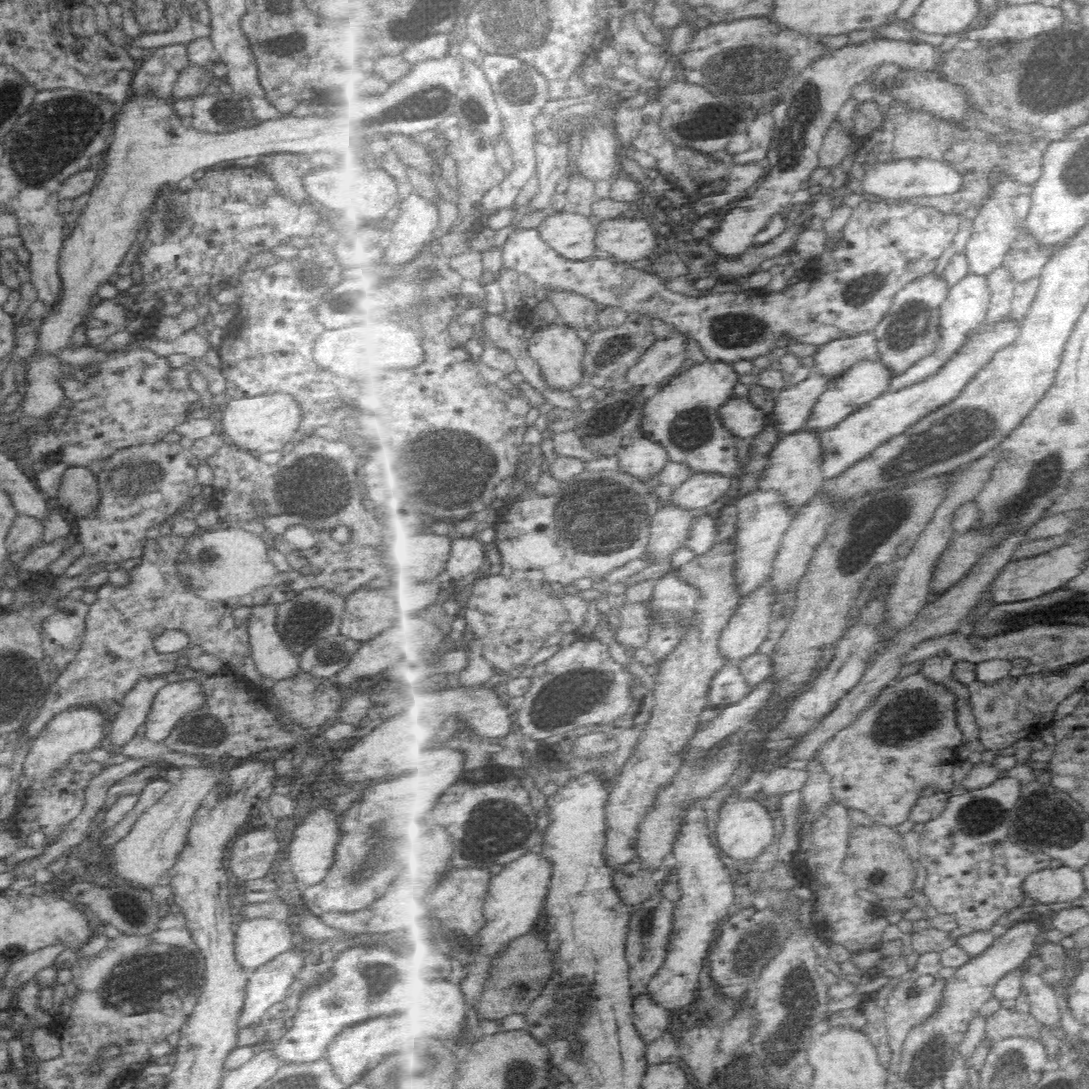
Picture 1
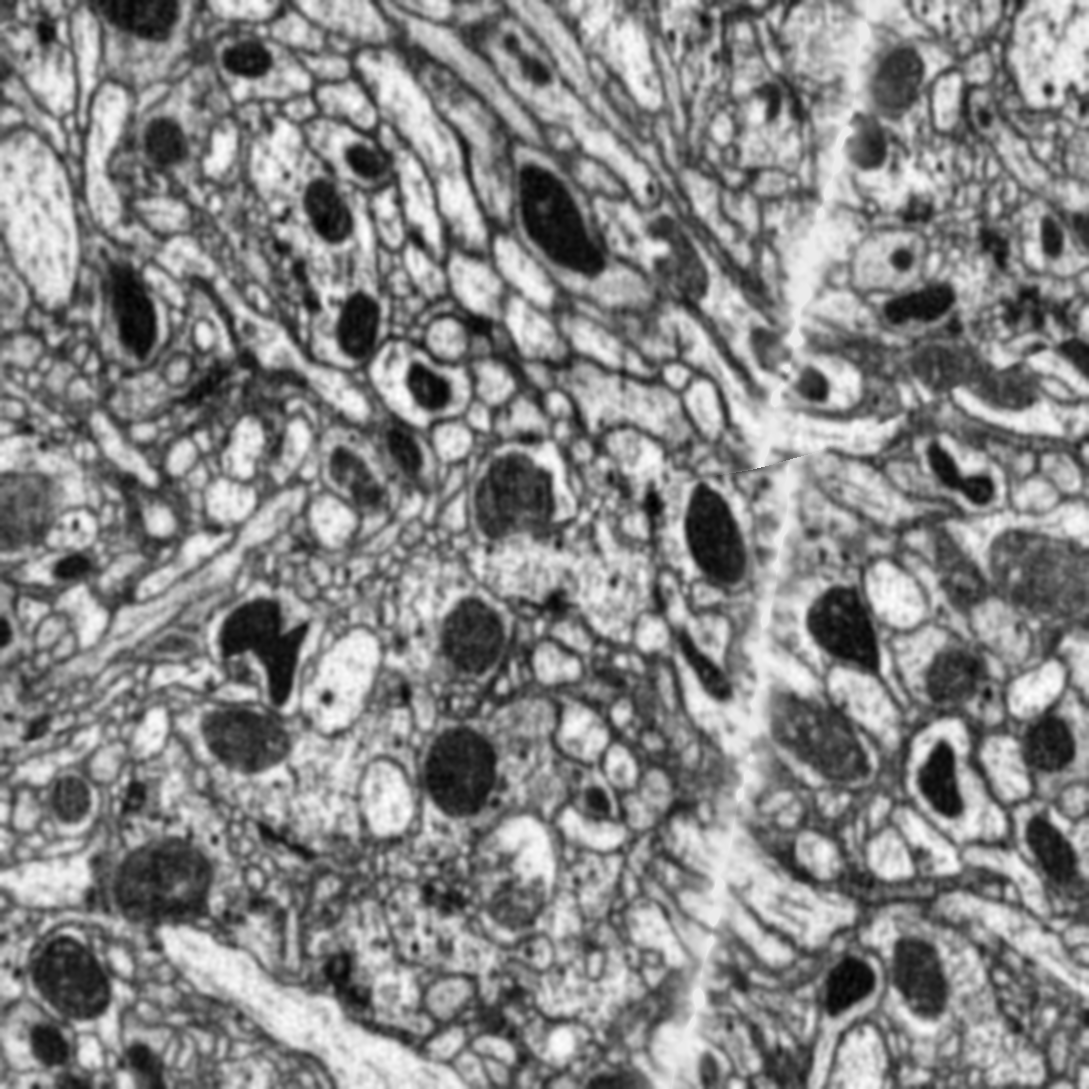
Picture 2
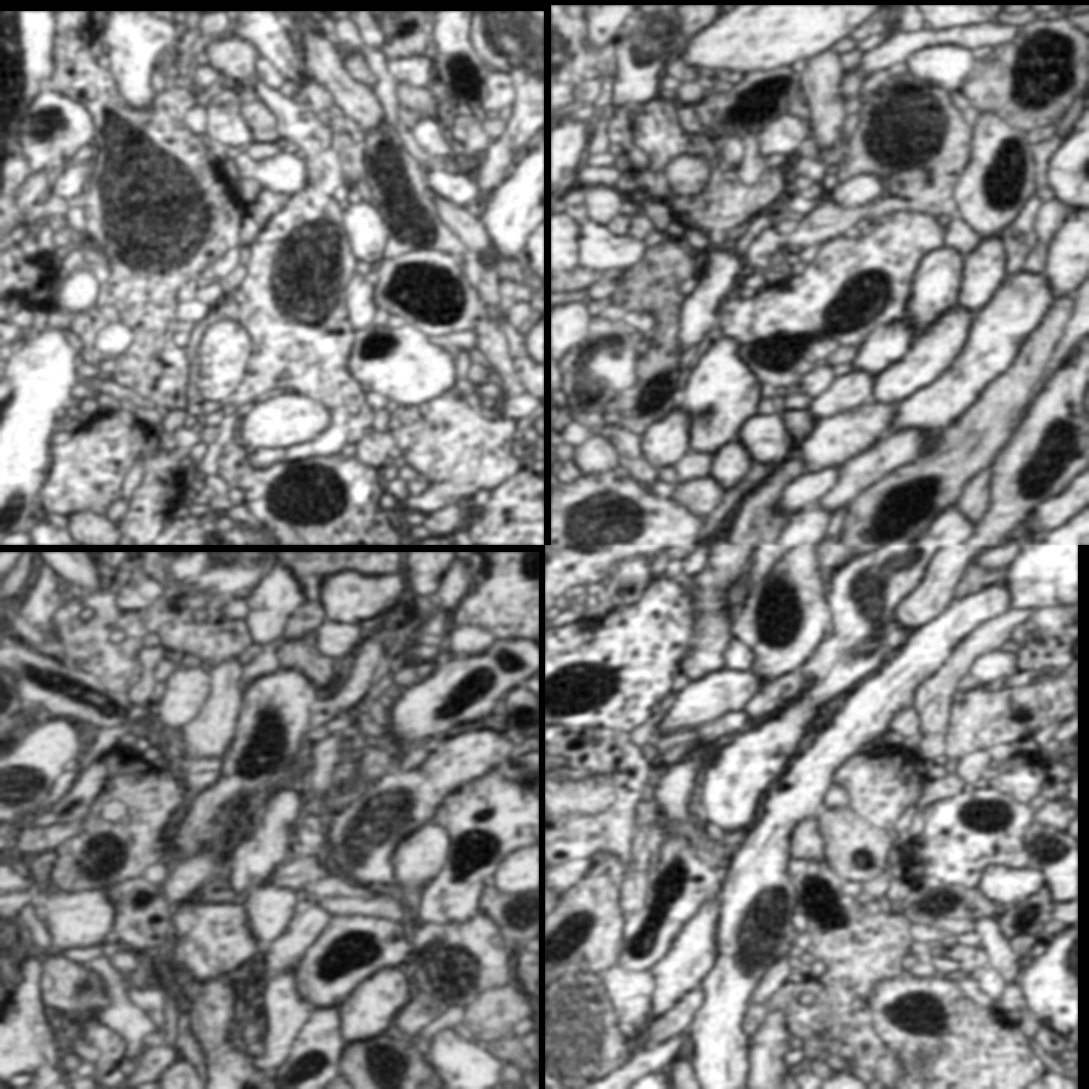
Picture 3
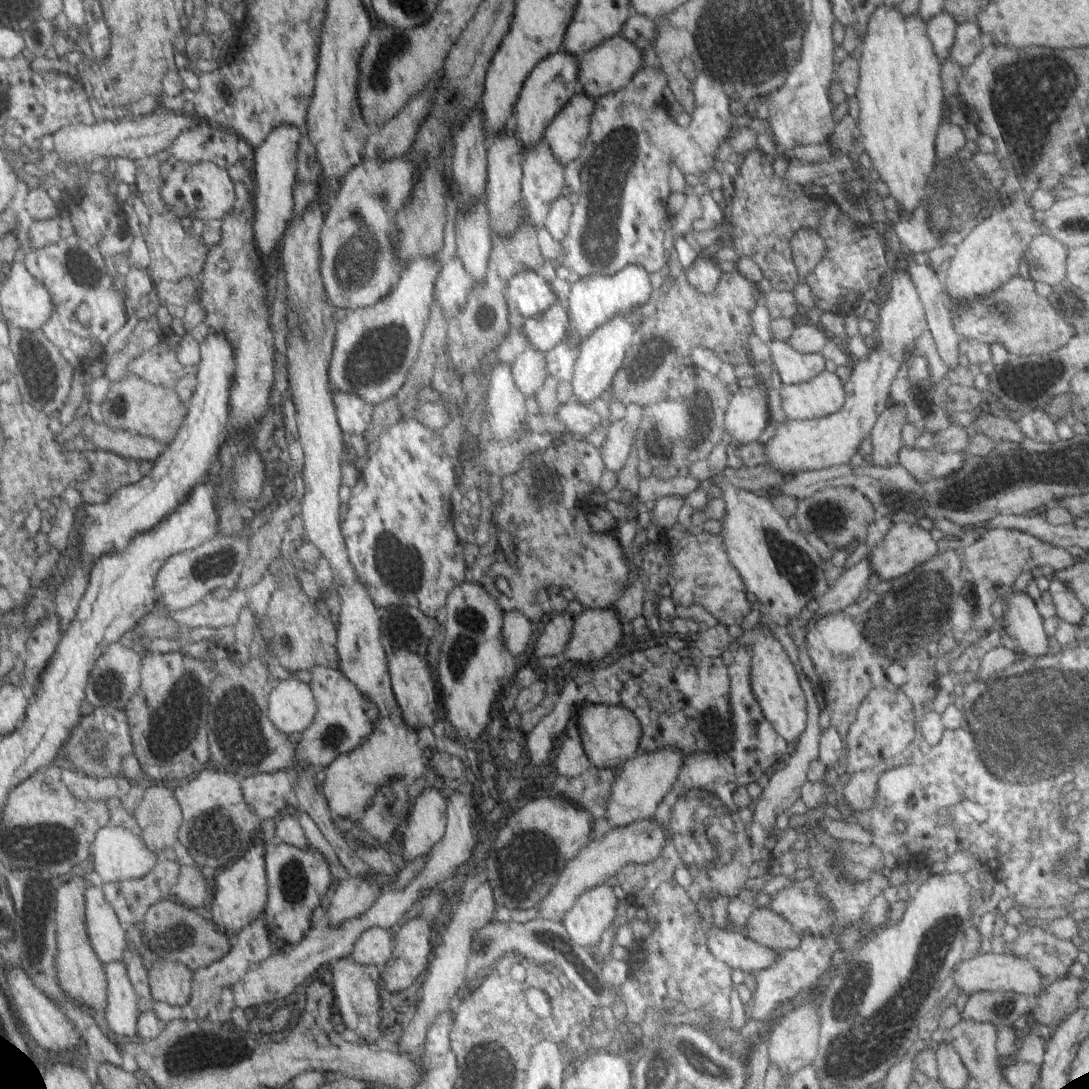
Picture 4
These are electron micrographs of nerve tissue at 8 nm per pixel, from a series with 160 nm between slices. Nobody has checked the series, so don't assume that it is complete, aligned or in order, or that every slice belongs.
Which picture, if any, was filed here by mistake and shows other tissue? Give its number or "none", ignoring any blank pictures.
none

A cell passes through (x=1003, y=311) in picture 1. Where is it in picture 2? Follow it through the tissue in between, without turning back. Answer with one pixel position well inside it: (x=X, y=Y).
(x=329, y=67)

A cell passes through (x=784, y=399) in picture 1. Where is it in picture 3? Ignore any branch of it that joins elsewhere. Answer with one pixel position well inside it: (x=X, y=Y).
(x=848, y=391)

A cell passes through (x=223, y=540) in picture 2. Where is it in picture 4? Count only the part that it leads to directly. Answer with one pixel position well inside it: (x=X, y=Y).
(x=926, y=465)

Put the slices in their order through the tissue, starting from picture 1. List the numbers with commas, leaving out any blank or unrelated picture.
1, 2, 3, 4

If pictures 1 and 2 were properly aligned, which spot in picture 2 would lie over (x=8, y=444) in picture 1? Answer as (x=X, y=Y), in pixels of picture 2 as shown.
(x=370, y=1065)

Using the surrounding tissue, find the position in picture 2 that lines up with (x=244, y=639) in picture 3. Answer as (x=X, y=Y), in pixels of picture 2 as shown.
(x=600, y=854)

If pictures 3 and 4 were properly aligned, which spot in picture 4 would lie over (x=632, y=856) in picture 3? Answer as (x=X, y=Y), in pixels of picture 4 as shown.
(x=222, y=609)

